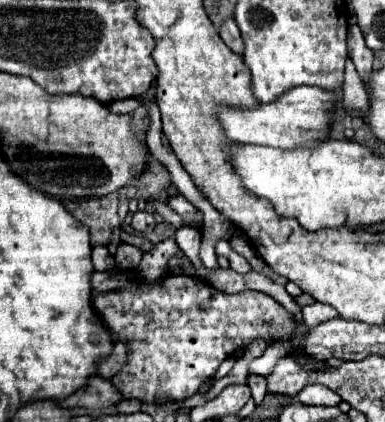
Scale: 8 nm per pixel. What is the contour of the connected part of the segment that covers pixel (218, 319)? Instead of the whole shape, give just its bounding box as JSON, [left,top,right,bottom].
[94,276,296,404]

